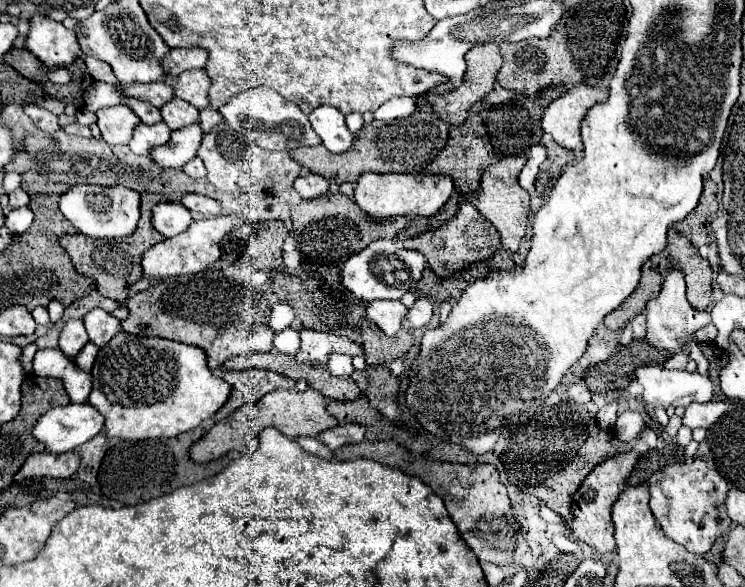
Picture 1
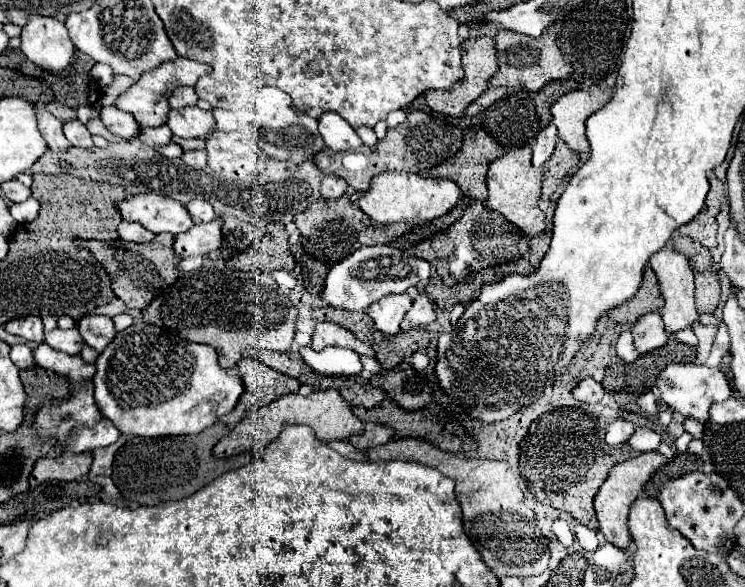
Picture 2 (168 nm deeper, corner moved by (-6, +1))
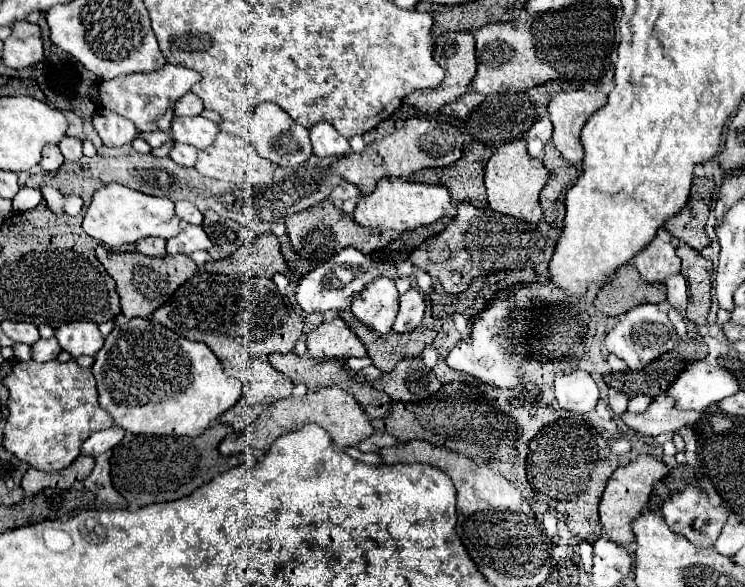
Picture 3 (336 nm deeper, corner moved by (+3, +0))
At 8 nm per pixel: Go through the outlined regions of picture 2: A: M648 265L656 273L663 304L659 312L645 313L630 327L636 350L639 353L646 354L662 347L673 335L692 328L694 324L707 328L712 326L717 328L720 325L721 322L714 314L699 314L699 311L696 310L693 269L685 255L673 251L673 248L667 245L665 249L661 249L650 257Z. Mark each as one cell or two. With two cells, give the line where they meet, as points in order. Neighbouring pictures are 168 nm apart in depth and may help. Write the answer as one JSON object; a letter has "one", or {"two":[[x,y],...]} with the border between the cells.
{"A":{"two":[[659,312],[664,329],[671,337]]}}

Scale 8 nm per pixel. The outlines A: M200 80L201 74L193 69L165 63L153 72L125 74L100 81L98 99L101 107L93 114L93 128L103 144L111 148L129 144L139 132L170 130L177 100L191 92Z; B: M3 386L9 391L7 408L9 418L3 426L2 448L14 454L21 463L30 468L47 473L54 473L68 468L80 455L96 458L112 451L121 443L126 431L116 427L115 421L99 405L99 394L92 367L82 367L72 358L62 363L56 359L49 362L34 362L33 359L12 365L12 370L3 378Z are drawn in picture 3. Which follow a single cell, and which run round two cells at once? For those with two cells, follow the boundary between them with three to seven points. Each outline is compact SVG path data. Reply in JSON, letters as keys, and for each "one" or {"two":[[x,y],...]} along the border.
{"A":{"two":[[101,107],[114,111],[118,115],[123,115],[139,131]]},"B":{"two":[[115,427],[95,431],[81,445],[82,454]]}}

